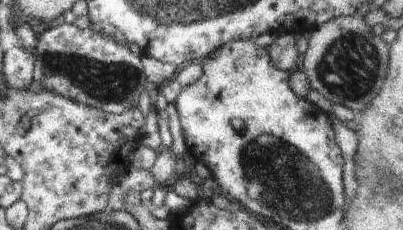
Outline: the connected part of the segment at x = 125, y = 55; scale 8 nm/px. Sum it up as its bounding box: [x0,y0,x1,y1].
[33,20,150,114]

